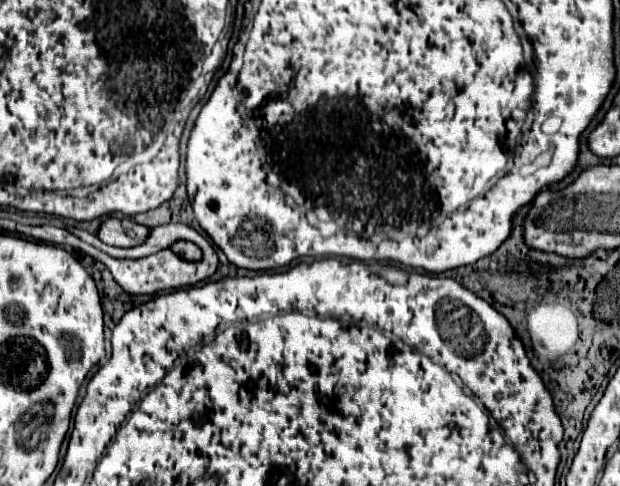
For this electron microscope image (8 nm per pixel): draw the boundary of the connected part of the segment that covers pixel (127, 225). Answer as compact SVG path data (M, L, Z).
M108 218L100 224L96 236L110 246L120 246L120 248L128 248L128 246L138 246L146 240L148 236L148 228L142 224L132 222L130 218L124 220L116 220L116 218Z

